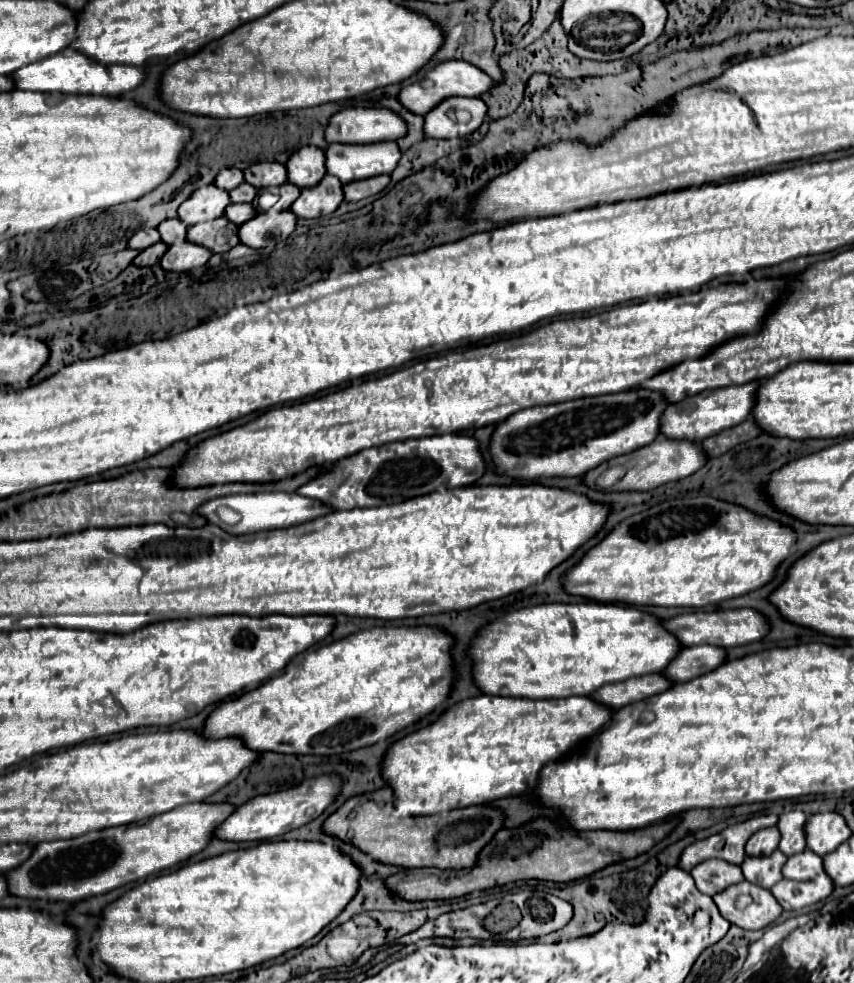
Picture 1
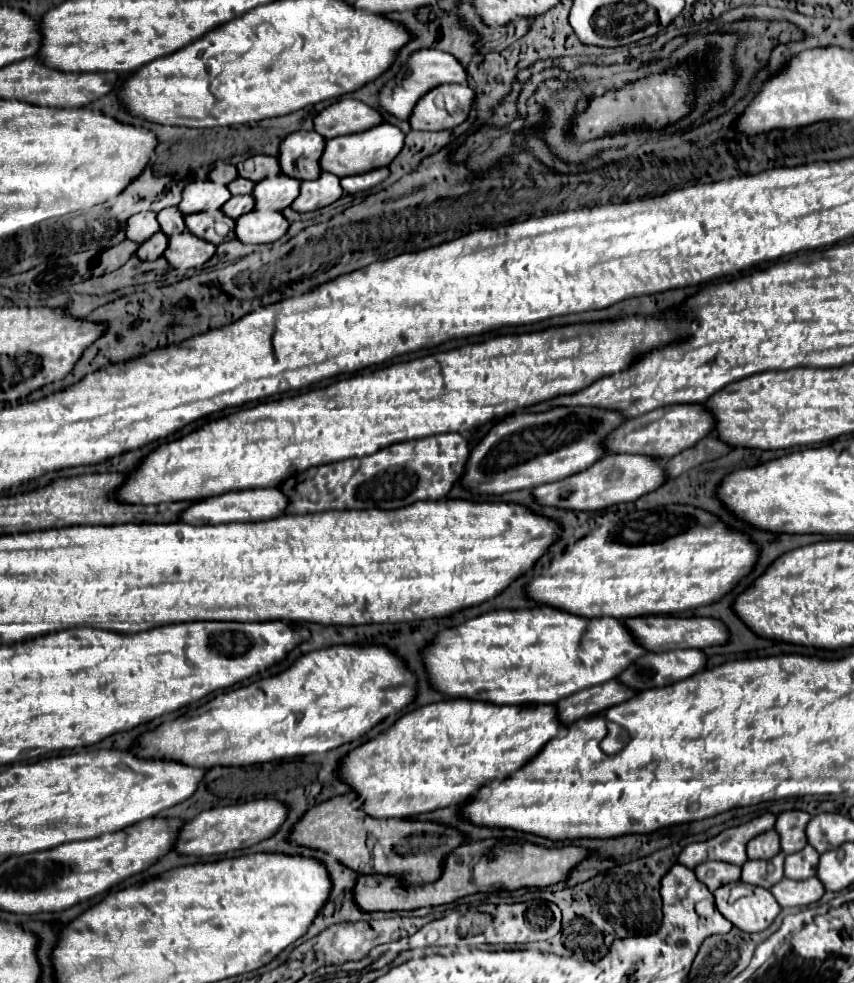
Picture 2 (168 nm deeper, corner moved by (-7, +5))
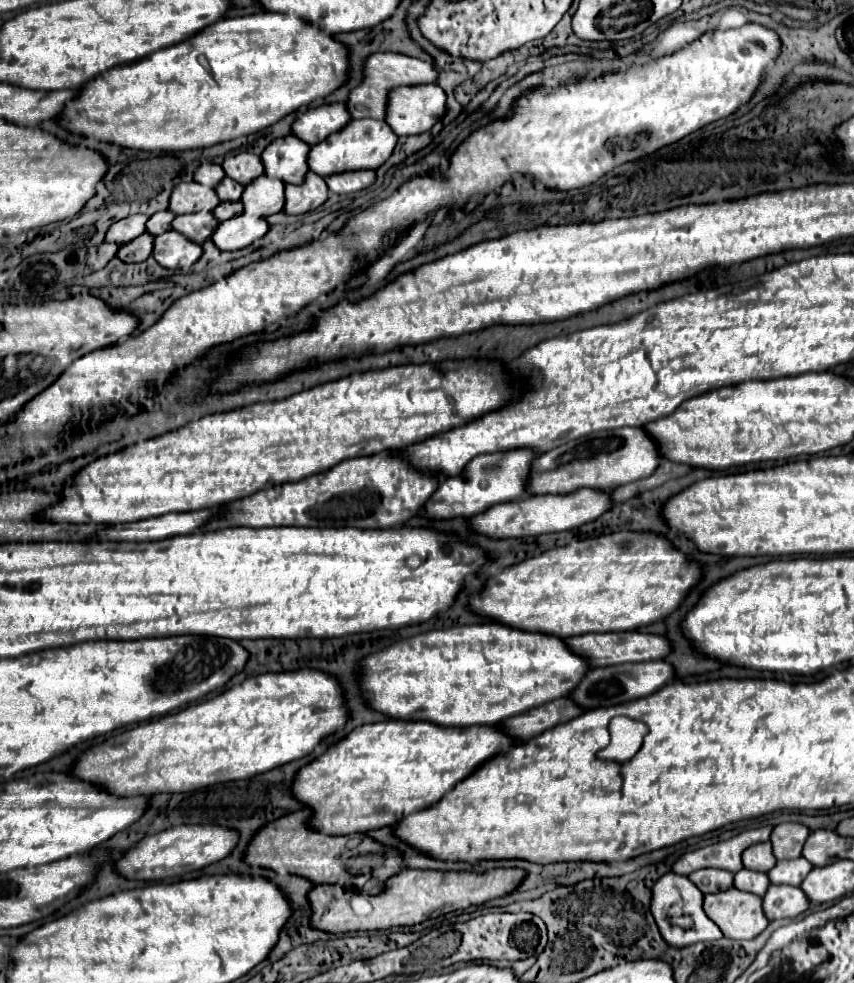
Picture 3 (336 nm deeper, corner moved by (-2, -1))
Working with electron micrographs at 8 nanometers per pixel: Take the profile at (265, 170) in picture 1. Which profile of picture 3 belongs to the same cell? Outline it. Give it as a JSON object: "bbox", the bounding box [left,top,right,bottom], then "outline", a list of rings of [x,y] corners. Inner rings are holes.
{"bbox":[221,154,263,186],"outline":[[[255,154],[227,156],[221,166],[229,178],[233,178],[235,182],[239,182],[243,186],[247,186],[249,182],[253,182],[255,178],[259,178],[263,174],[261,158]]]}

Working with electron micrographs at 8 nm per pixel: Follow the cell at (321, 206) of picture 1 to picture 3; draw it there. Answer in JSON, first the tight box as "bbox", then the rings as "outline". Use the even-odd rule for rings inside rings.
{"bbox":[283,172,329,214],"outline":[[[307,172],[303,184],[285,186],[283,212],[285,214],[305,214],[305,212],[321,206],[327,200],[327,196],[329,196],[329,190],[327,190],[325,180],[321,176],[317,176],[315,172]]]}

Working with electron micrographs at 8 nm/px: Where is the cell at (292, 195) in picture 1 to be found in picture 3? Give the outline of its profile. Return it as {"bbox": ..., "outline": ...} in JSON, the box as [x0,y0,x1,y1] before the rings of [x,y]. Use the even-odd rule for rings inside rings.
{"bbox":[241,174,285,218],"outline":[[[265,174],[255,178],[243,190],[241,202],[245,206],[245,214],[267,218],[271,214],[281,212],[281,208],[285,204],[283,188],[285,188],[285,184],[281,180],[269,178]]]}

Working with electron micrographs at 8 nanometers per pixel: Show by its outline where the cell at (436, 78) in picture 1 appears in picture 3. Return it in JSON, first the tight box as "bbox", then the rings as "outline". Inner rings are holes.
{"bbox":[347,52,437,120],"outline":[[[375,52],[365,60],[363,80],[359,86],[351,90],[349,100],[347,100],[347,110],[353,118],[383,120],[385,108],[387,108],[387,94],[391,88],[427,84],[427,82],[437,82],[437,72],[433,70],[431,62],[423,62],[423,60],[405,56],[405,54],[395,54],[395,52]]]}

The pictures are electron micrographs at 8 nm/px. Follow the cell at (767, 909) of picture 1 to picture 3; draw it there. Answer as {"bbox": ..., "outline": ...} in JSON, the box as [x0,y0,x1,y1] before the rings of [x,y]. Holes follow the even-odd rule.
{"bbox":[705,888,769,940],"outline":[[[737,888],[705,896],[705,914],[721,928],[725,938],[751,940],[759,936],[769,920],[763,916],[761,898]]]}

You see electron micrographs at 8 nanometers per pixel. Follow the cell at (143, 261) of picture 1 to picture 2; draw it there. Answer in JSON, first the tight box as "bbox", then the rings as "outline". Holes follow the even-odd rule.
{"bbox":[138,232,168,260],"outline":[[[156,232],[150,240],[146,240],[140,248],[138,248],[138,258],[140,260],[156,260],[164,254],[166,250],[166,244],[168,244],[168,238],[162,234],[162,232]]]}

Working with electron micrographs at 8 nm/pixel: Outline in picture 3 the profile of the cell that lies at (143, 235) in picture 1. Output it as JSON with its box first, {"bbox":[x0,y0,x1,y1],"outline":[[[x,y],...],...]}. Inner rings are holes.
{"bbox":[105,214,147,244],"outline":[[[135,214],[125,220],[119,220],[107,230],[105,240],[115,242],[115,244],[125,244],[145,232],[145,222],[147,222],[147,216],[143,216],[143,214]]]}

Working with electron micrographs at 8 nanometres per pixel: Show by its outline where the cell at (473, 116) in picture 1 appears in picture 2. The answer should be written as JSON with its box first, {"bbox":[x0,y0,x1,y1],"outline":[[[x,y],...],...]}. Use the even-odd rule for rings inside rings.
{"bbox":[410,84,476,132],"outline":[[[442,84],[436,90],[430,90],[410,116],[412,130],[438,132],[460,126],[474,108],[472,98],[476,98],[476,94],[464,84]]]}

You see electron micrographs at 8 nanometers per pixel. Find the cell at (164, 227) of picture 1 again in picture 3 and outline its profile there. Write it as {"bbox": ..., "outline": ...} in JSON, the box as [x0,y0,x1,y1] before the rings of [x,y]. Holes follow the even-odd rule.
{"bbox":[147,210,175,236],"outline":[[[163,210],[163,212],[155,212],[149,222],[147,222],[147,232],[153,236],[163,234],[165,230],[171,228],[171,220],[175,218],[175,214],[171,210]]]}

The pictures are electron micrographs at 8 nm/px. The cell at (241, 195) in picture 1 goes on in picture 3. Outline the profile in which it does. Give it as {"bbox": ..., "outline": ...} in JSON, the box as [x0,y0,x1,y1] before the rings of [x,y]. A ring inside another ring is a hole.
{"bbox":[215,176,243,200],"outline":[[[225,176],[219,182],[219,186],[215,188],[215,192],[217,192],[219,200],[239,200],[241,194],[243,194],[243,186],[239,182],[235,182],[235,180],[231,180],[231,178]]]}

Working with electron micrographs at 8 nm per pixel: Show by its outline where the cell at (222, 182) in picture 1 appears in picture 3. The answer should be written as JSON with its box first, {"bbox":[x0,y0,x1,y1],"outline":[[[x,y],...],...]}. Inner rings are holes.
{"bbox":[193,162,225,188],"outline":[[[201,162],[201,166],[195,170],[193,180],[207,186],[207,188],[215,188],[221,180],[223,180],[225,172],[219,164],[211,164],[211,162]]]}

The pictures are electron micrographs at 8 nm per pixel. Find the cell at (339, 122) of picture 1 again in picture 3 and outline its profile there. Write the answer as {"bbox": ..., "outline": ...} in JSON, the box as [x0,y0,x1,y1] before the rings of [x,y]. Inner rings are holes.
{"bbox":[291,102,351,146],"outline":[[[341,102],[319,104],[307,108],[303,114],[297,116],[297,120],[291,124],[291,134],[313,146],[323,142],[329,134],[341,130],[349,120],[351,116],[345,104]]]}

